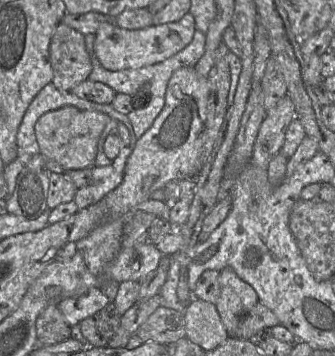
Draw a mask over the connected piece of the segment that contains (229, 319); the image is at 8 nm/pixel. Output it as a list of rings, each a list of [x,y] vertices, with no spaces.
[[[229,267],[220,271],[219,285],[220,296],[215,306],[229,337],[235,336],[240,317],[259,302],[257,292]]]

